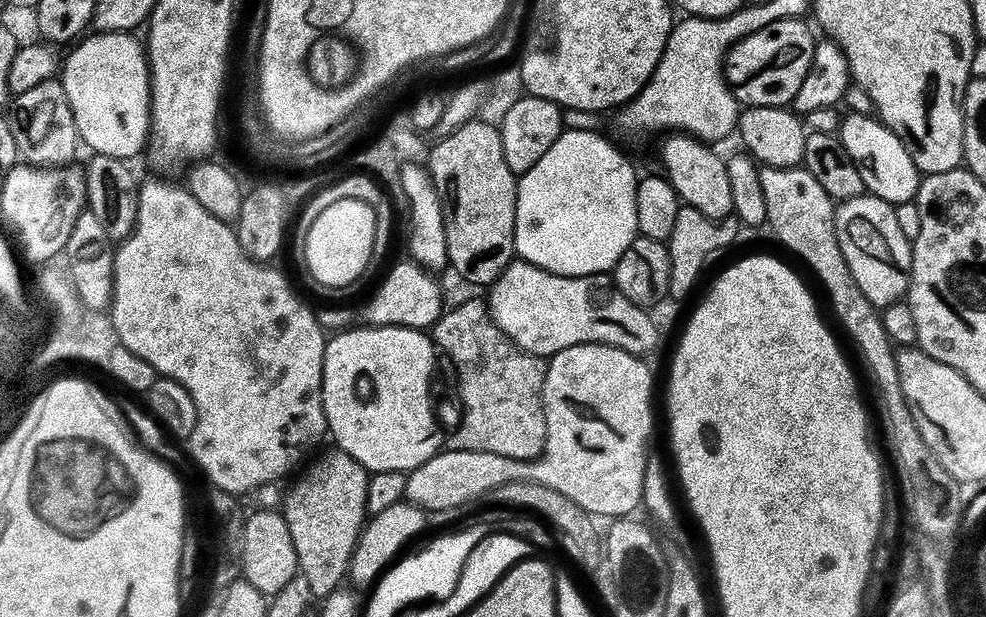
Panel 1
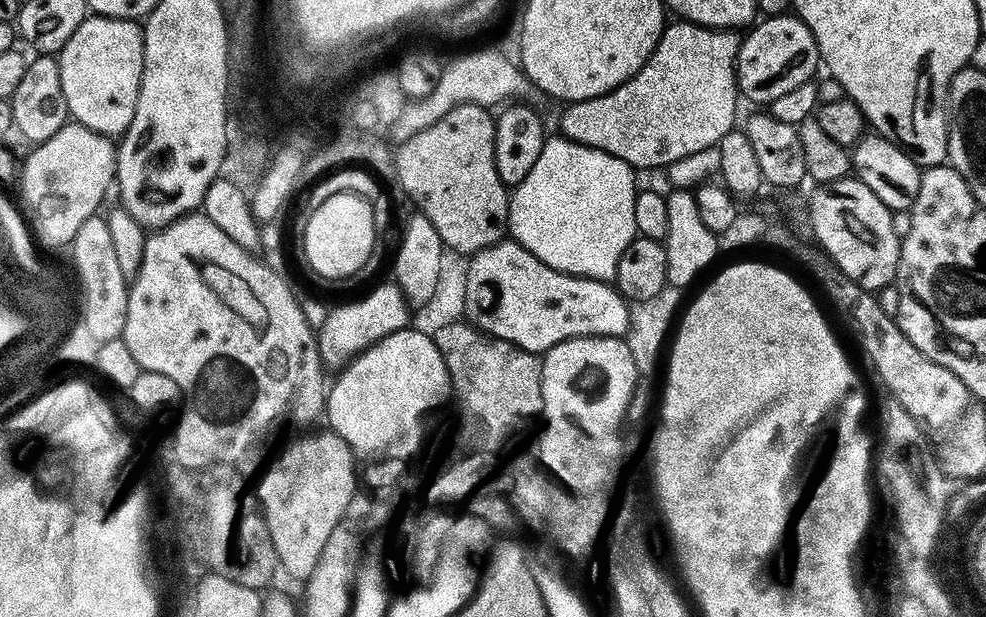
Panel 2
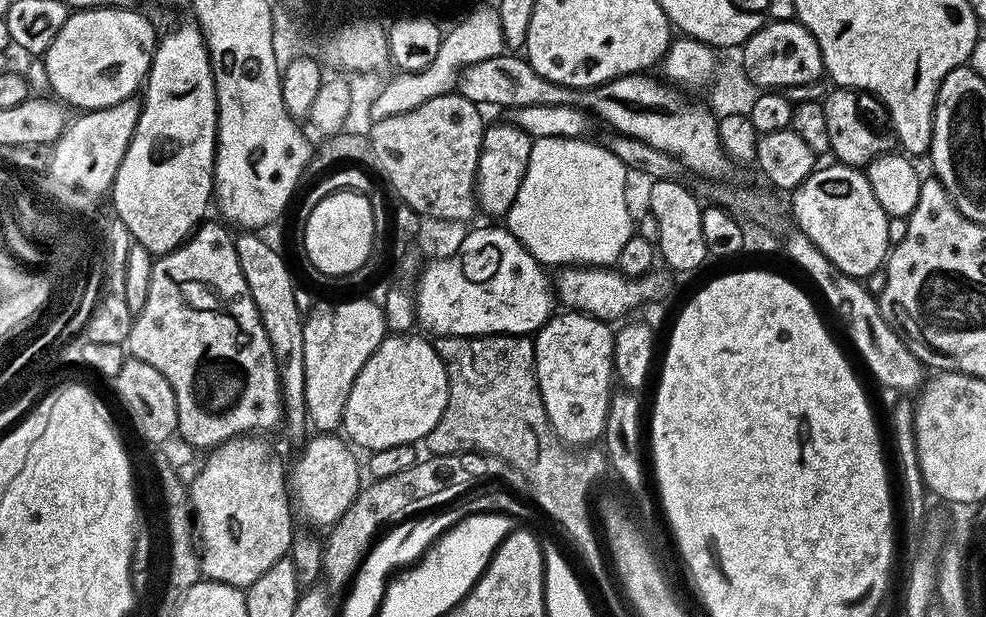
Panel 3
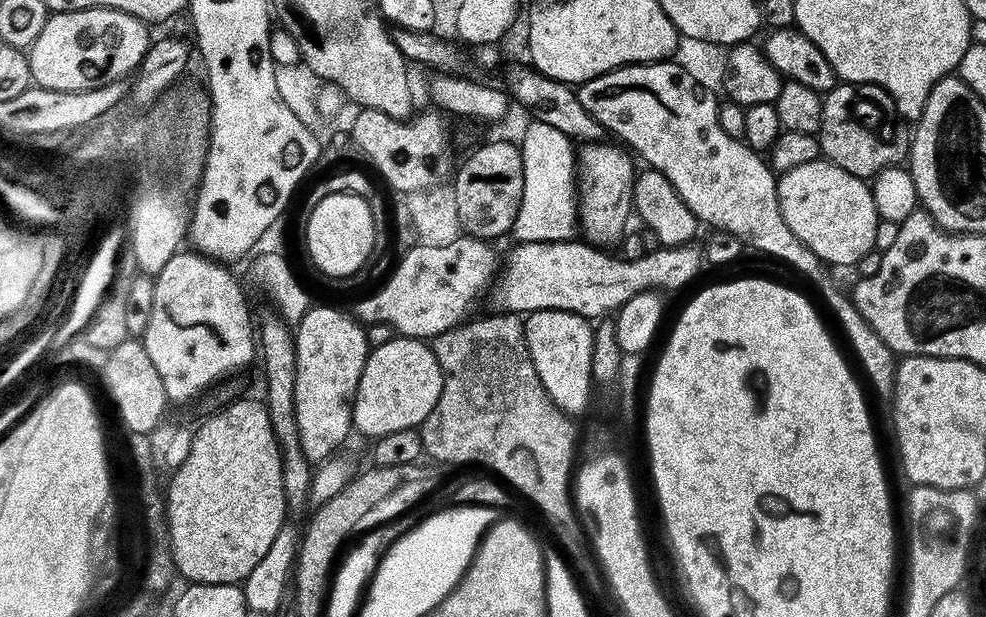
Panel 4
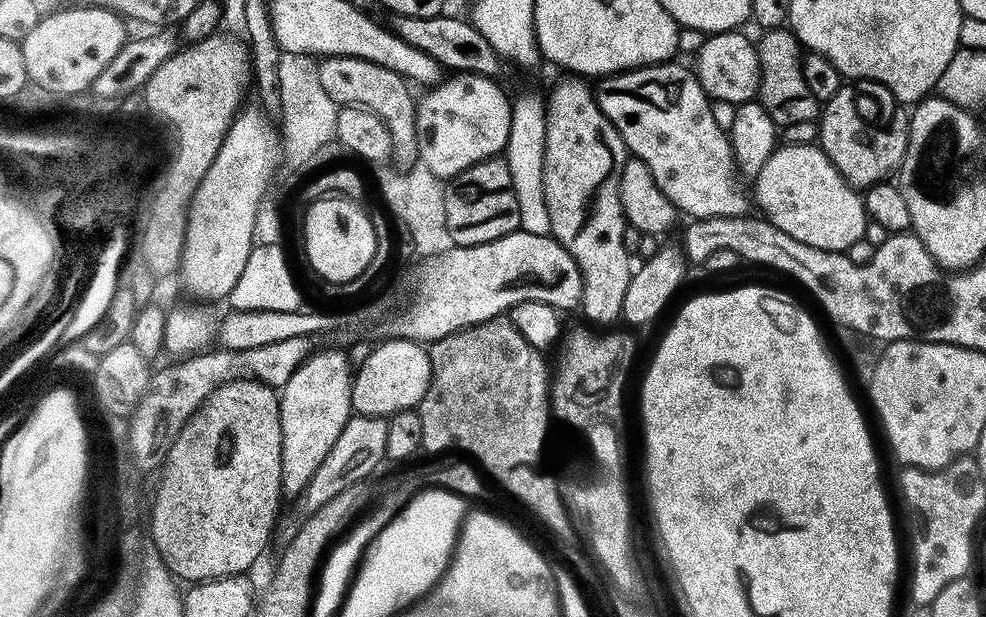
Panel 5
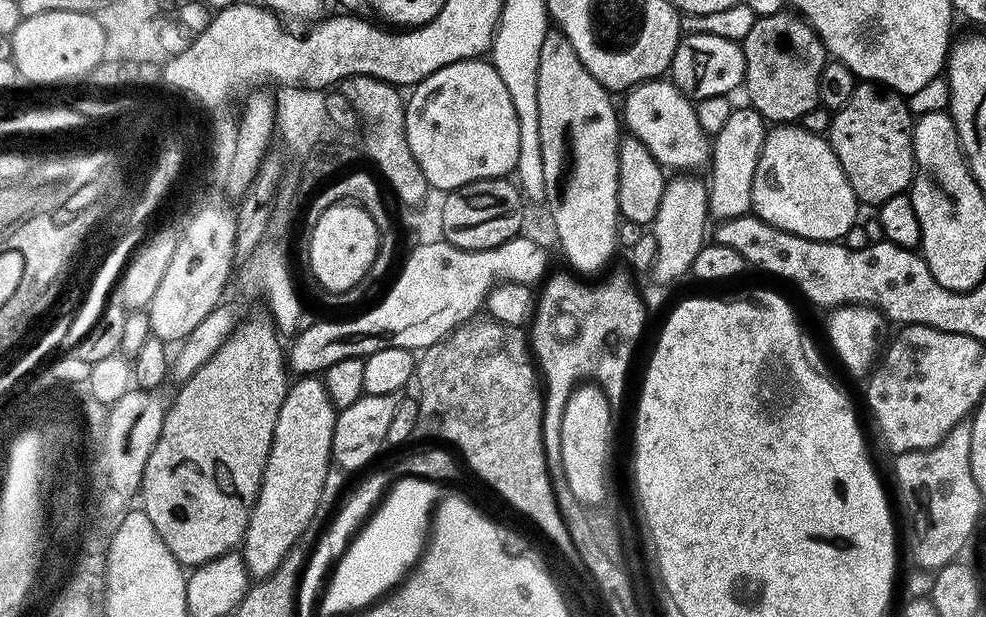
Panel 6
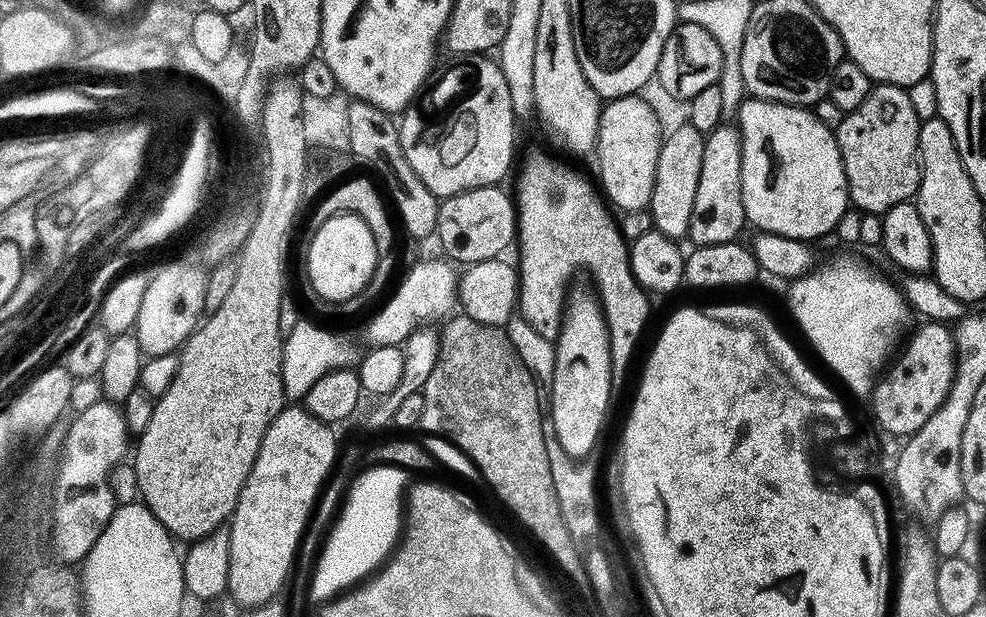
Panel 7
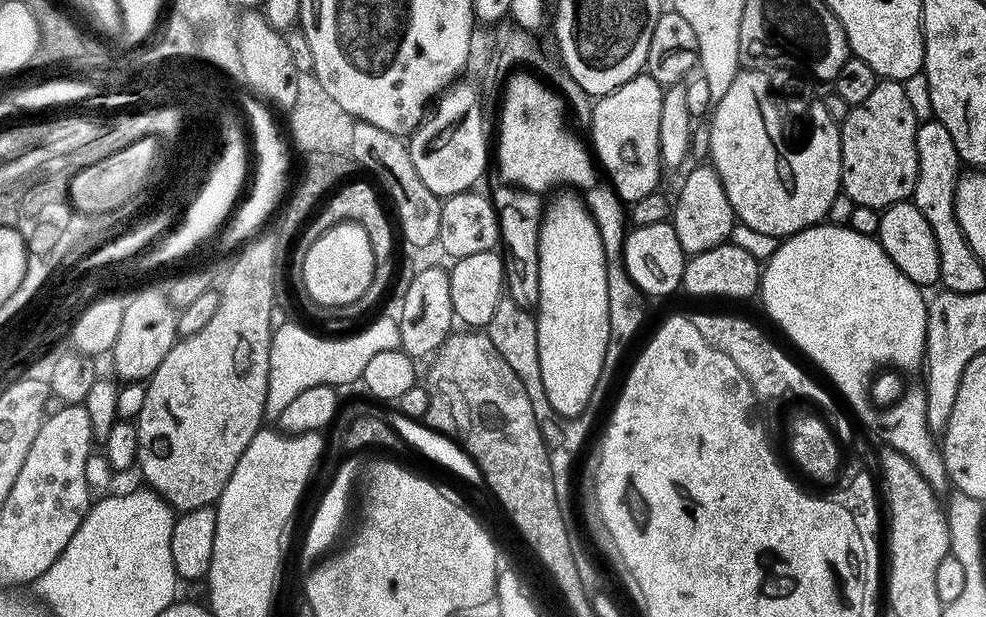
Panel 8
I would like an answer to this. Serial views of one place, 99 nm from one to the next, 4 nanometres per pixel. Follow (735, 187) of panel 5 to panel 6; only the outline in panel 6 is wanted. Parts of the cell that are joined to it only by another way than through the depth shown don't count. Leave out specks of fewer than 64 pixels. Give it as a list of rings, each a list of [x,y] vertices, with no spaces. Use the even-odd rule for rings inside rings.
[[[657,78],[655,80],[644,81],[641,84],[637,84],[634,88],[627,91],[627,96],[624,102],[624,108],[622,104],[622,120],[625,129],[629,132],[633,139],[642,142],[650,150],[652,156],[658,161],[661,167],[665,169],[672,169],[678,172],[692,172],[700,170],[709,163],[711,159],[711,141],[709,135],[703,131],[698,122],[698,116],[696,112],[695,103],[684,96],[680,90],[678,90],[676,84],[672,83],[666,78]]]

